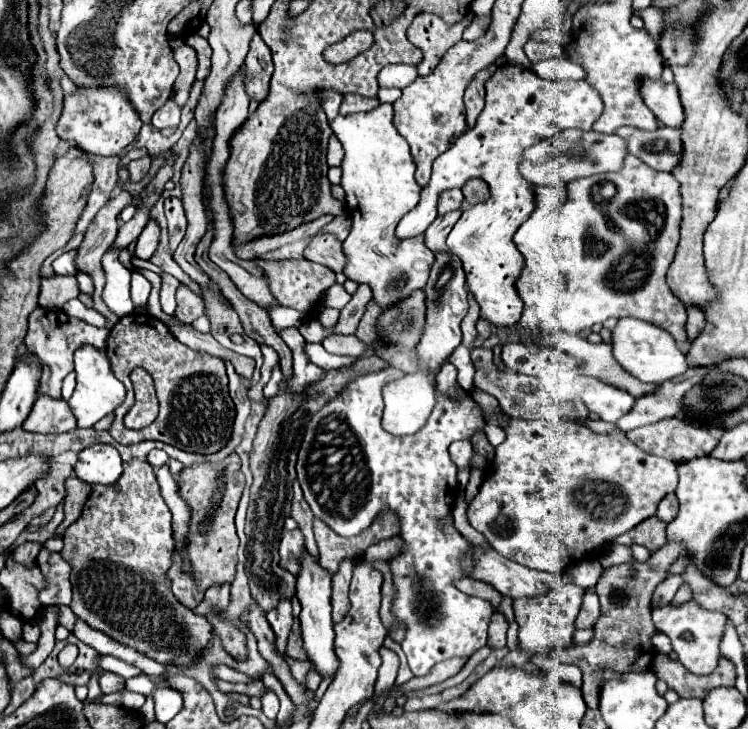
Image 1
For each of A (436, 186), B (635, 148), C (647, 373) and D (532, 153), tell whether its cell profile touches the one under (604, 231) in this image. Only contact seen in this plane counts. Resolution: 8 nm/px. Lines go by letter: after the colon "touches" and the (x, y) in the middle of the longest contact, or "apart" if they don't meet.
A: touches (515, 233)
B: touches (647, 164)
C: touches (653, 324)
D: touches (601, 172)

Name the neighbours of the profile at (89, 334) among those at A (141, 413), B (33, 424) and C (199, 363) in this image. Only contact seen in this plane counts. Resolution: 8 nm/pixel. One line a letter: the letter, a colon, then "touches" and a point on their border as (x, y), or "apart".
A: apart
B: touches (49, 396)
C: touches (105, 340)

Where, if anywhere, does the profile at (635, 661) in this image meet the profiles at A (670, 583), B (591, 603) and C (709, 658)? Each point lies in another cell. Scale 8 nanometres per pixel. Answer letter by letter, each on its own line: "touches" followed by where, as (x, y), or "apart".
A: touches (653, 591)
B: touches (600, 607)
C: touches (652, 621)

